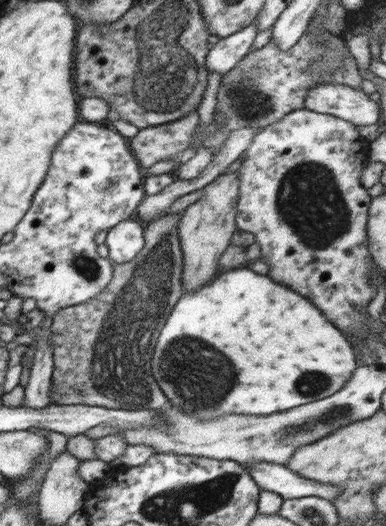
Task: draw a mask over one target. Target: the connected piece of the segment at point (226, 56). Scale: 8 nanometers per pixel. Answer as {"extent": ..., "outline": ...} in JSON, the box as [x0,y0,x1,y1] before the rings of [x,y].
{"extent":[207,20,257,74],"outline":[[[255,20],[246,28],[232,33],[230,36],[220,38],[211,51],[207,53],[207,69],[211,73],[225,74],[251,50],[251,44],[257,34]]]}

